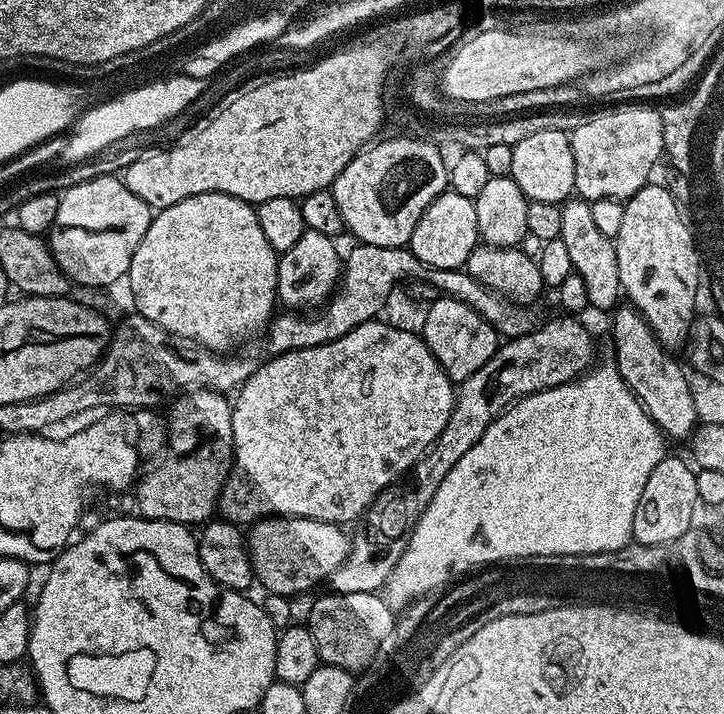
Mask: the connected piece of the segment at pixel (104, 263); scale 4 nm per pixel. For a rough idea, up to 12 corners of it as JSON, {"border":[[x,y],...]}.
{"border":[[117,175],[65,189],[46,240],[74,284],[128,273],[153,209]]}

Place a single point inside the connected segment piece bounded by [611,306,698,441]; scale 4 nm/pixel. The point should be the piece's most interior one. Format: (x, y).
(652, 374)

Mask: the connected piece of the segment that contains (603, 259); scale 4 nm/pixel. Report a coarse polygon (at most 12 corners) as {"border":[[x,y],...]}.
{"border":[[589,201],[562,205],[573,273],[593,309],[622,296],[614,240],[597,229]]}

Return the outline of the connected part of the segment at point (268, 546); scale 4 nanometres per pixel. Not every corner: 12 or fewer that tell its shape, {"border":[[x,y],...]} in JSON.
{"border":[[257,520],[255,579],[276,596],[323,585],[346,562],[341,525]]}

